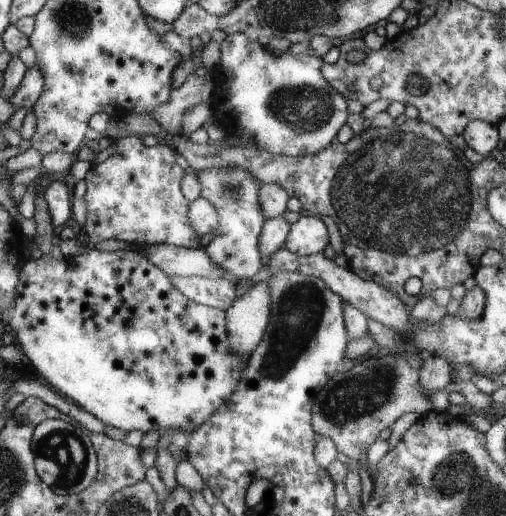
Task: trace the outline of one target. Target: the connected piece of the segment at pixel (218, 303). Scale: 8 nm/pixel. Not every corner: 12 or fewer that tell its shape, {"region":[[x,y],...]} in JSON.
{"region":[[171,277],[189,299],[227,310],[239,297],[229,278]]}

